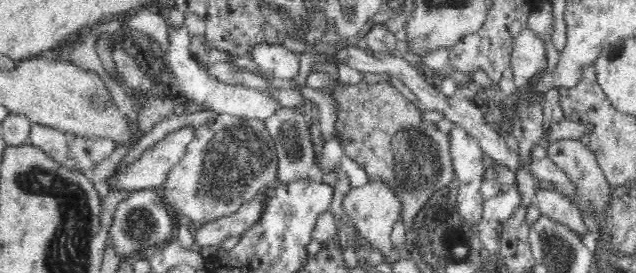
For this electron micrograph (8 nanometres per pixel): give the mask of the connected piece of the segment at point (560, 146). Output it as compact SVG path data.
M561 141L547 147L547 157L565 171L579 190L579 206L609 207L611 189L594 155L579 141Z

